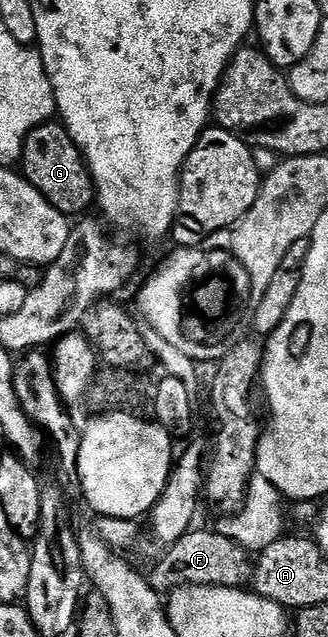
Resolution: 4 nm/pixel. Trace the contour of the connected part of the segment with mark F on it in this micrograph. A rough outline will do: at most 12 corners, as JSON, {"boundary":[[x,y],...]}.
{"boundary":[[191,528],[149,570],[163,595],[182,585],[249,586],[246,549]]}

